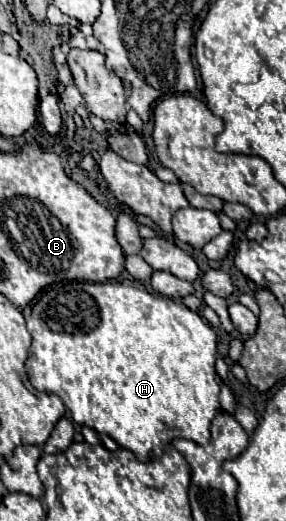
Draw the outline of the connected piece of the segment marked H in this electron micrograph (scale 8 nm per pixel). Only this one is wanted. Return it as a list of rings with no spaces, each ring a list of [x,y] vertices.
[[[61,282],[61,284],[47,288],[39,296],[39,300],[33,306],[31,318],[27,322],[27,330],[33,336],[33,344],[29,348],[29,358],[27,358],[27,370],[29,370],[31,384],[41,392],[59,396],[79,426],[95,428],[99,434],[111,436],[121,448],[131,450],[135,454],[135,458],[139,458],[141,462],[157,460],[161,456],[161,448],[175,438],[187,438],[201,446],[205,446],[211,440],[209,424],[211,424],[213,416],[219,412],[219,386],[215,382],[215,354],[217,354],[215,332],[211,330],[211,326],[205,320],[201,320],[199,314],[191,312],[183,302],[175,302],[175,300],[159,296],[159,294],[149,294],[145,290],[125,286],[121,282],[105,282],[105,284]]]

